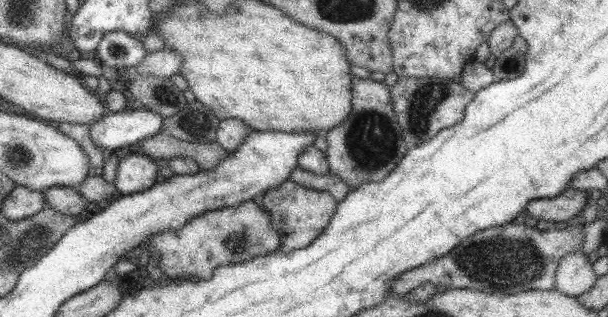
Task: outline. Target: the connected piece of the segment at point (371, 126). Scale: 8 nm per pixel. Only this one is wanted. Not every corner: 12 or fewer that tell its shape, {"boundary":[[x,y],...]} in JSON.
{"boundary":[[351,76],[328,173],[380,182],[408,150],[383,81]]}

